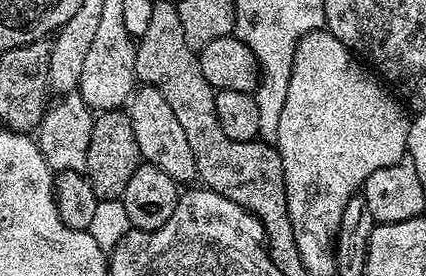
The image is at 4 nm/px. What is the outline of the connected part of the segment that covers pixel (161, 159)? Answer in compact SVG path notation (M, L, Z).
M151 85L136 88L129 98L129 112L133 123L133 135L137 135L140 158L146 164L165 171L165 175L169 175L169 179L176 183L191 180L194 182L197 174L189 139L185 139L185 131L181 123L177 123L177 115L173 115L169 103L165 103L161 93Z

